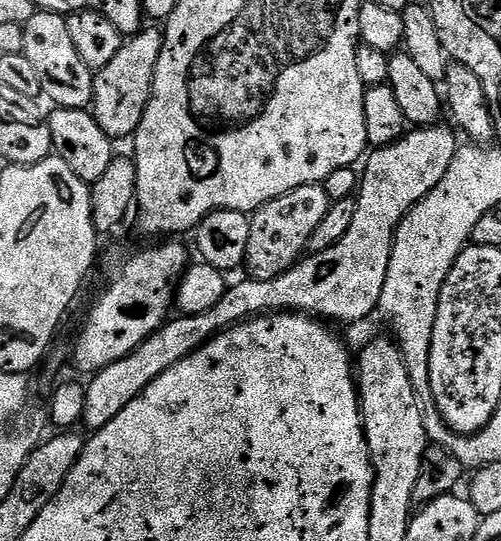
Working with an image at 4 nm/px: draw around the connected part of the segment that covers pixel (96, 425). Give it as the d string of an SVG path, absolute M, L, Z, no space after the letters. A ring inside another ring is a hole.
M431 125L407 130L392 145L371 150L365 156L366 168L361 168L360 186L356 192L356 213L352 217L352 225L348 225L348 233L344 233L344 237L336 241L336 245L307 254L284 273L271 279L243 277L239 283L231 282L224 297L220 297L220 301L212 305L212 309L199 315L179 314L167 319L156 333L152 333L152 337L148 337L135 351L128 353L128 357L120 357L120 361L112 361L112 365L104 370L93 372L91 379L94 380L85 384L86 404L82 413L82 423L87 427L87 432L93 433L108 425L108 421L112 421L128 404L136 401L136 397L140 397L144 389L148 389L148 385L152 385L152 381L160 377L160 373L172 369L172 365L184 361L184 357L199 351L208 340L238 323L245 323L248 319L267 313L301 313L321 317L335 324L358 323L361 319L368 318L373 311L377 312L378 302L384 293L384 281L388 277L388 261L392 257L394 234L400 221L404 221L408 212L421 199L428 197L428 193L432 193L436 185L440 185L444 173L448 173L448 165L452 165L452 157L456 157L458 152L459 136L449 126L442 126Z

